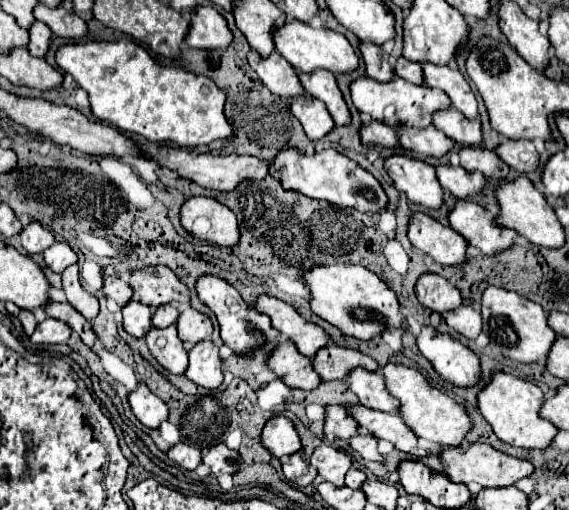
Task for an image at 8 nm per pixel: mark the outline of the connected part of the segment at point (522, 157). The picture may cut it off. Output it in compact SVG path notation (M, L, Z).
M502 140L502 144L498 146L496 154L514 170L518 170L520 174L530 174L538 168L540 164L540 156L534 148L532 142L528 140L520 140L520 142L512 142L512 140Z

